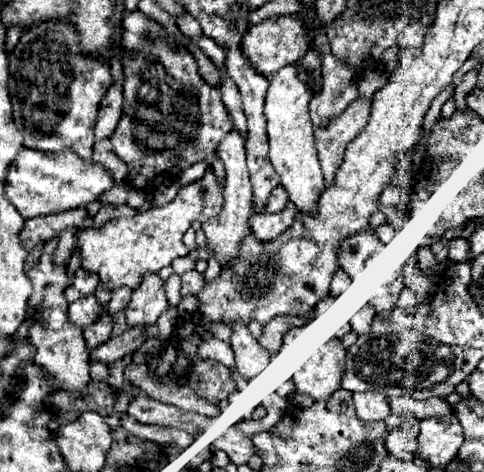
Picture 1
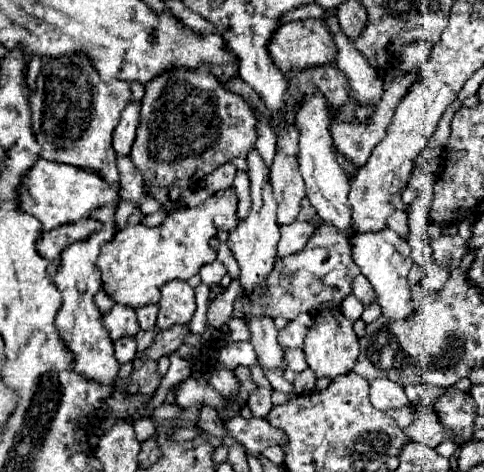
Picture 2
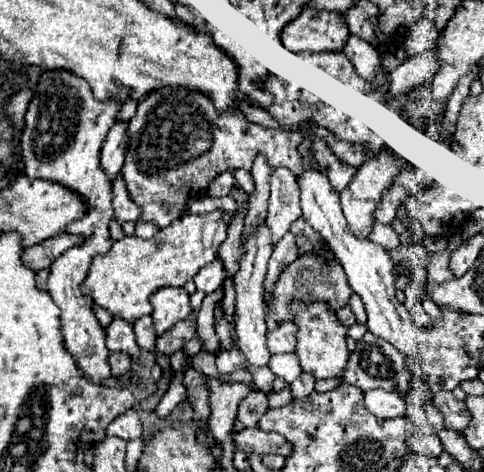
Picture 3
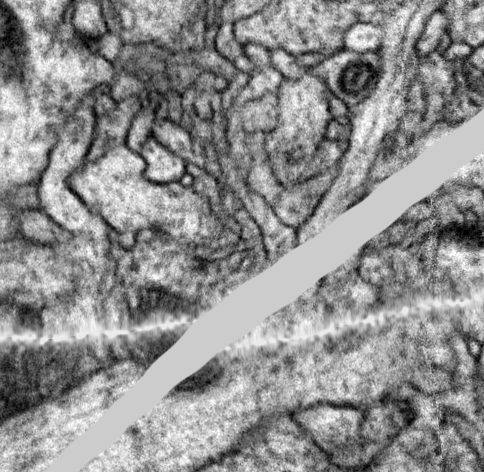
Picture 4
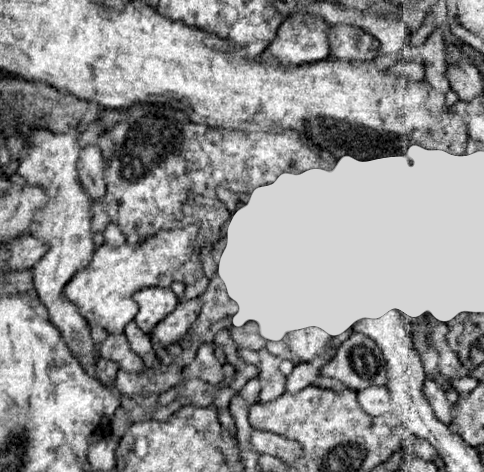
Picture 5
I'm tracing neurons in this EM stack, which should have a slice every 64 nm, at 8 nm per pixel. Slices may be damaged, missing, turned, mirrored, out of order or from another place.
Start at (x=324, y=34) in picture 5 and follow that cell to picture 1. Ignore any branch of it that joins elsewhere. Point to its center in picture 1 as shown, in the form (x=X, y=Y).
(x=275, y=42)

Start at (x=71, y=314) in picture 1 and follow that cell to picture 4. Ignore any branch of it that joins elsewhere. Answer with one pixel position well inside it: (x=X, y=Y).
(x=114, y=129)

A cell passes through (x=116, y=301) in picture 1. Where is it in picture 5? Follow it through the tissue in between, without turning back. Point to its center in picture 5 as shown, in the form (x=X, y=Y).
(x=141, y=343)

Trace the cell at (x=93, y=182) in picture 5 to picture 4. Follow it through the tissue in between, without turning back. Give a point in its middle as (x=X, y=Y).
(x=117, y=320)

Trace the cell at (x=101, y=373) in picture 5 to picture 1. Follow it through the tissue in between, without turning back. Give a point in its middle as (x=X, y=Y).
(x=101, y=330)

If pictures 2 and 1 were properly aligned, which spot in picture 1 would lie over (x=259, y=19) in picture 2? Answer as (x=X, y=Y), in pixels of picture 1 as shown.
(x=241, y=15)

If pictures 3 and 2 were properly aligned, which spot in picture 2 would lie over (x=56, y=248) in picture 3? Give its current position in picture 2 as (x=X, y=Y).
(x=64, y=237)

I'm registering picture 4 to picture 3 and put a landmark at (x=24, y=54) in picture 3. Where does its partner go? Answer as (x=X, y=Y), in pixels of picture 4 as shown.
(x=24, y=421)

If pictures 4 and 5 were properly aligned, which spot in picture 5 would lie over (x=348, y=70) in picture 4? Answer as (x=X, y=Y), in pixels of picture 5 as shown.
(x=357, y=368)

